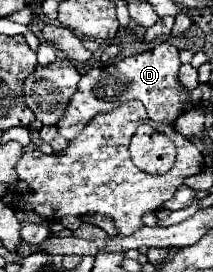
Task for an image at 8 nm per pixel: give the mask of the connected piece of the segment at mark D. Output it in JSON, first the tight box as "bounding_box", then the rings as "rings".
{"bounding_box":[56,43,194,139],"rings":[[[160,43],[152,51],[146,51],[146,53],[134,55],[134,57],[126,57],[116,63],[104,65],[100,69],[88,71],[86,75],[82,75],[74,97],[70,97],[70,105],[66,107],[66,113],[56,123],[58,133],[66,139],[74,139],[84,131],[84,127],[96,113],[110,111],[110,109],[126,103],[126,101],[132,101],[132,99],[138,99],[144,103],[148,117],[154,123],[170,123],[172,125],[180,117],[180,113],[194,107],[194,105],[186,103],[188,91],[184,91],[184,93],[180,91],[180,85],[176,79],[178,67],[180,67],[178,49],[170,43]]]}

